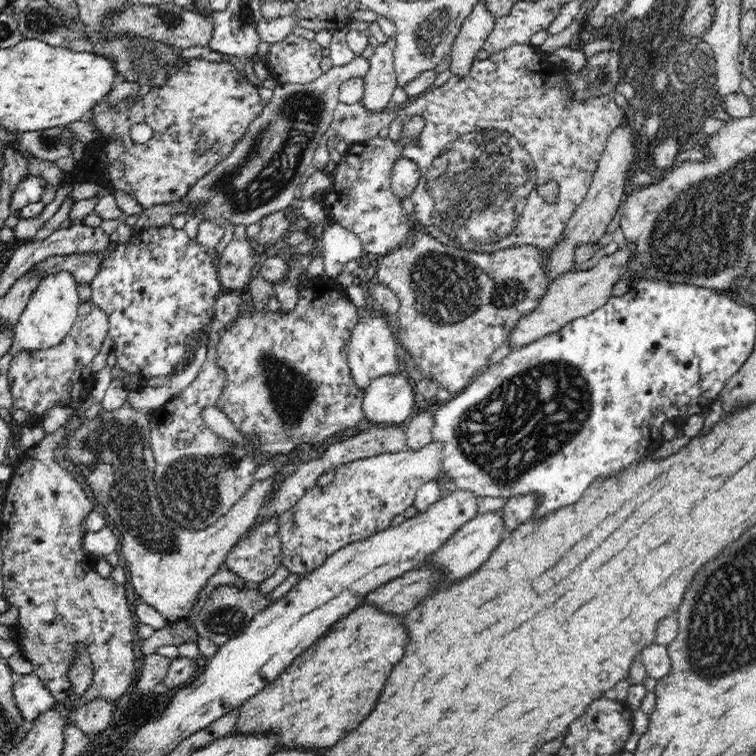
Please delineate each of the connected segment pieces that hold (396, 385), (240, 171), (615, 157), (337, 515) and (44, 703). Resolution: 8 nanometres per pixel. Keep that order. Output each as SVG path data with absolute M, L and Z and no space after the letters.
M403 369L392 376L380 376L374 379L365 389L363 396L364 425L396 426L406 423L415 405L414 397L417 395L414 388L410 387L411 382Z
M355 54L354 62L334 66L320 78L308 84L281 83L273 89L273 96L262 114L248 126L248 132L236 142L236 148L220 160L204 178L200 178L186 196L168 205L155 205L144 209L137 220L137 232L151 227L162 227L173 215L185 214L209 220L220 216L229 224L250 226L274 212L286 211L296 201L294 192L298 184L306 185L314 168L312 157L339 102L339 88L350 78L364 77L369 60Z
M627 121L615 128L610 134L606 148L600 160L598 168L592 178L592 184L585 194L584 200L580 206L576 208L575 214L572 214L570 220L566 223L566 228L563 232L563 240L557 242L549 251L546 252L546 260L543 266L543 271L547 274L550 282L564 274L564 272L574 271L574 250L580 244L597 244L598 239L602 234L606 233L606 228L617 211L620 211L620 206L623 203L625 196L629 192L628 173L631 172L630 164L634 158L634 139L632 139L636 130L630 129Z
M432 442L421 450L406 450L361 458L340 466L330 484L326 484L322 488L314 486L314 488L308 489L292 508L284 511L277 518L282 551L284 552L282 566L288 568L289 574L297 574L300 579L304 578L338 550L386 530L395 516L406 512L406 509L413 505L416 491L420 489L420 486L435 480L441 481L442 448L444 445Z
M36 674L17 677L14 682L13 697L22 718L28 723L52 708L56 702L53 694L44 687Z

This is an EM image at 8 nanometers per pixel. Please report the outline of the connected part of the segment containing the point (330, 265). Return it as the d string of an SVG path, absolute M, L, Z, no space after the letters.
M336 222L325 230L318 229L317 237L323 253L324 272L330 278L336 279L347 262L364 252L358 235Z

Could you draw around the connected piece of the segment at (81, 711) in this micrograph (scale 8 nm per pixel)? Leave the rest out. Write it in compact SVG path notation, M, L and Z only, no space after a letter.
M96 698L87 702L80 708L73 709L74 724L84 734L99 734L106 730L112 718L112 702L106 702L103 698Z

